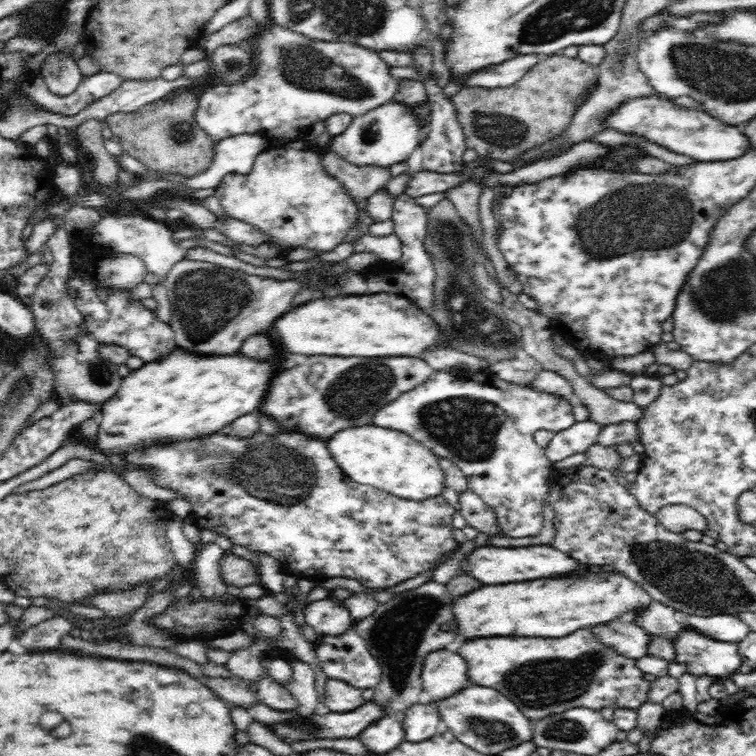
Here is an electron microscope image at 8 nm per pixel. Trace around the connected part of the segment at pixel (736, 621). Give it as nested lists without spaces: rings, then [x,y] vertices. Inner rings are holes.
[[[738,615],[689,616],[684,626],[722,642],[739,643],[752,631]]]

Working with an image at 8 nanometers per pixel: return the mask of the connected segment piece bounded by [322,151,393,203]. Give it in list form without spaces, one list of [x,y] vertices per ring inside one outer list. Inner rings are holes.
[[[328,151],[330,154],[324,154],[322,163],[330,175],[336,175],[346,187],[346,191],[354,197],[354,201],[369,198],[379,188],[386,187],[386,184],[392,180],[392,171],[390,167],[379,167],[378,165],[358,166],[350,163],[342,156],[336,155],[334,151]]]

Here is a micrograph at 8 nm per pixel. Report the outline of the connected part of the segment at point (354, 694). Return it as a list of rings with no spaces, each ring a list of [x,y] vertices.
[[[327,679],[322,693],[322,702],[329,712],[345,713],[360,708],[367,700],[362,697],[362,689],[353,688],[345,682]]]

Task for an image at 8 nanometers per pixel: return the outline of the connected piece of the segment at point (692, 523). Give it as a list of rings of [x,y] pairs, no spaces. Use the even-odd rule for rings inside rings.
[[[667,504],[653,514],[660,524],[670,532],[681,533],[686,530],[699,530],[708,528],[706,519],[695,508],[685,504]]]

